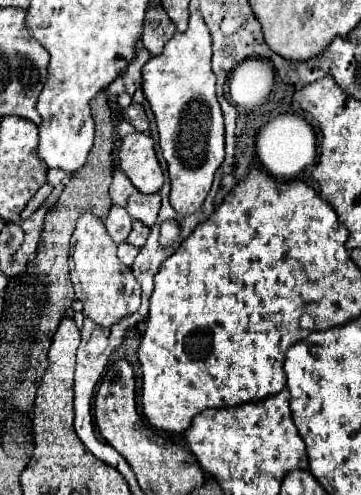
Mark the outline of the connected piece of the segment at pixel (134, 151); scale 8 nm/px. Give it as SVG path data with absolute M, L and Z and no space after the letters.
M134 132L124 136L118 150L118 164L142 194L154 194L164 184L154 140L148 134Z

